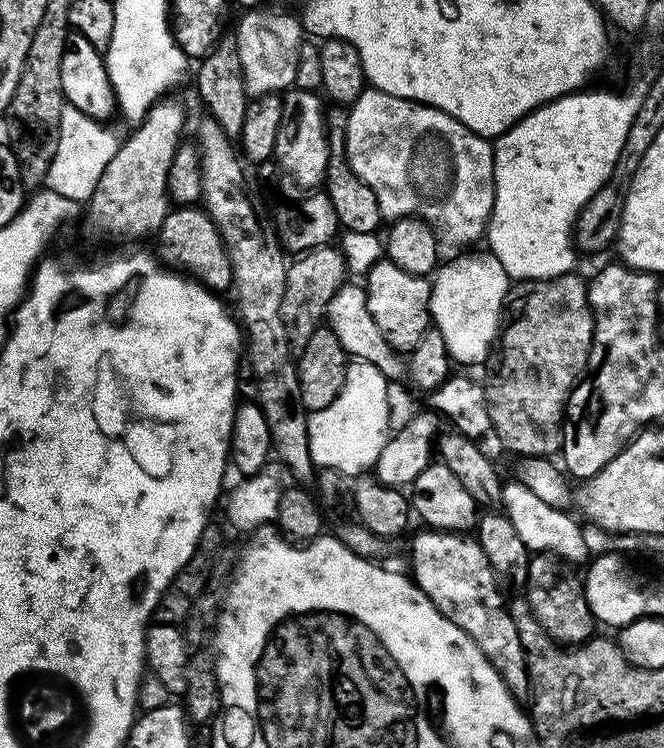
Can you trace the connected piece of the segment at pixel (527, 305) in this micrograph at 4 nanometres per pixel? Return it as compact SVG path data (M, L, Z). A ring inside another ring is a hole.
M576 275L554 276L550 280L526 280L511 289L506 319L498 336L498 347L490 360L492 373L483 385L491 431L497 432L508 448L530 448L526 450L539 450L544 454L561 451L562 425L574 392L572 387L583 374L588 359L594 356L592 339L596 318L588 301L585 277Z

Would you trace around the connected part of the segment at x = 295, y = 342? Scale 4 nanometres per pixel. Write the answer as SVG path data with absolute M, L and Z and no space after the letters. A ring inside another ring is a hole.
M322 244L311 248L309 252L301 252L289 263L286 290L282 294L282 322L293 349L304 348L306 342L310 342L312 335L325 323L328 303L346 282L344 272L346 273L344 254L332 244Z

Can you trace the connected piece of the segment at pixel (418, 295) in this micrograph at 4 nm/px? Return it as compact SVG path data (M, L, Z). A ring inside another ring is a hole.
M386 258L377 260L371 268L367 269L366 276L368 276L366 291L370 314L373 315L378 330L382 332L382 337L398 353L411 353L412 349L418 346L418 342L422 342L422 338L430 331L432 324L431 283L423 276L403 272Z

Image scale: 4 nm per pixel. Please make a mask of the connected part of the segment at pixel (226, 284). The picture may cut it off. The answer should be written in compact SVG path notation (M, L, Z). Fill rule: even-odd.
M173 207L166 214L160 231L155 233L155 240L155 255L167 267L199 280L205 288L217 294L224 294L227 288L229 291L233 287L232 267L224 240L220 236L220 231L216 229L216 223L209 218L203 207Z

